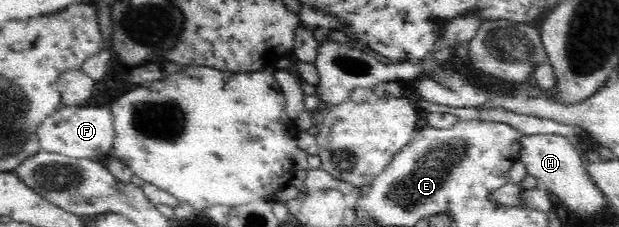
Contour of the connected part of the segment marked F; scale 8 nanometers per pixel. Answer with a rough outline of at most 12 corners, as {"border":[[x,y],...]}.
{"border":[[110,103],[62,107],[38,127],[39,148],[102,159],[115,139]]}

